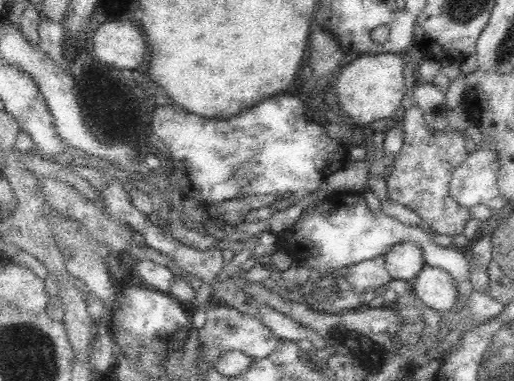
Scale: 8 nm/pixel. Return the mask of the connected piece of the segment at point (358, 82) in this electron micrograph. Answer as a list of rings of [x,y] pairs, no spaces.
[[[394,53],[361,54],[343,66],[335,86],[337,105],[341,112],[353,119],[356,127],[369,125],[379,119],[397,118],[406,91],[403,66],[410,58],[412,57]]]

